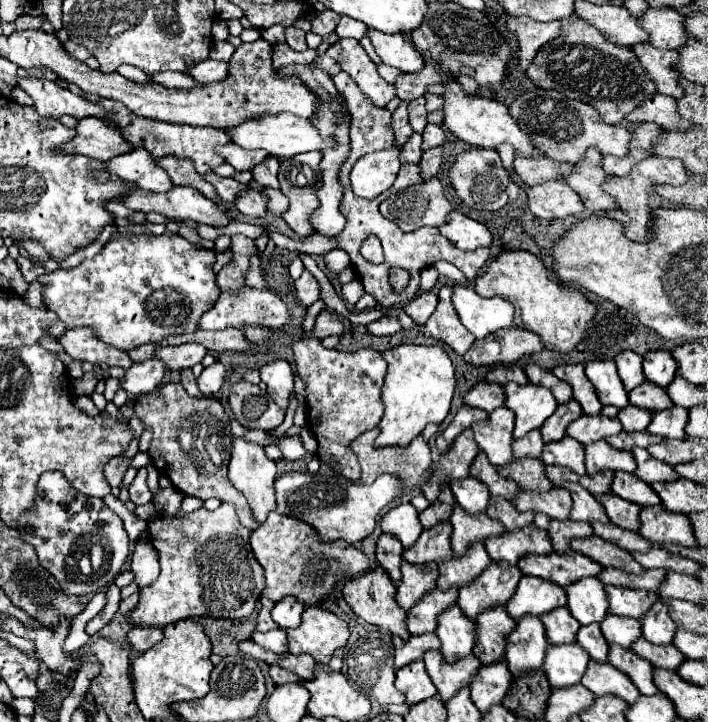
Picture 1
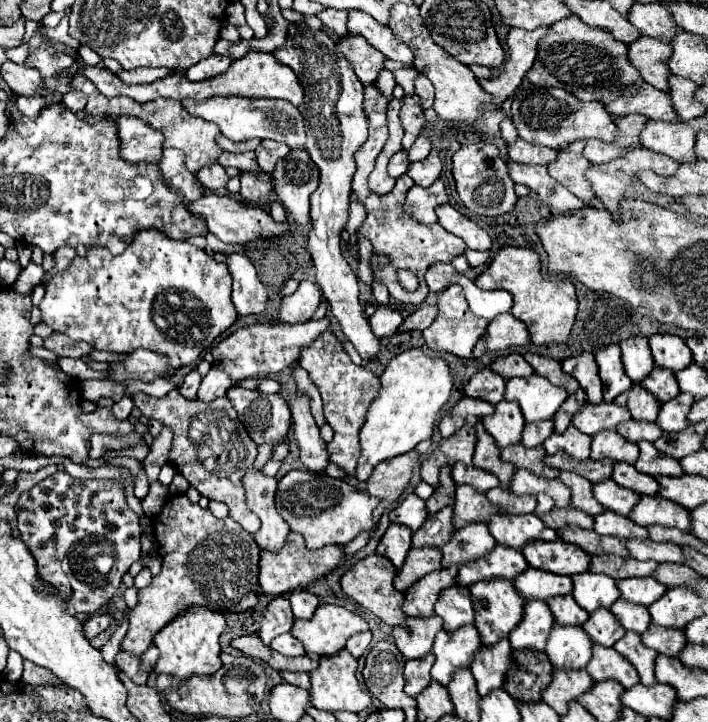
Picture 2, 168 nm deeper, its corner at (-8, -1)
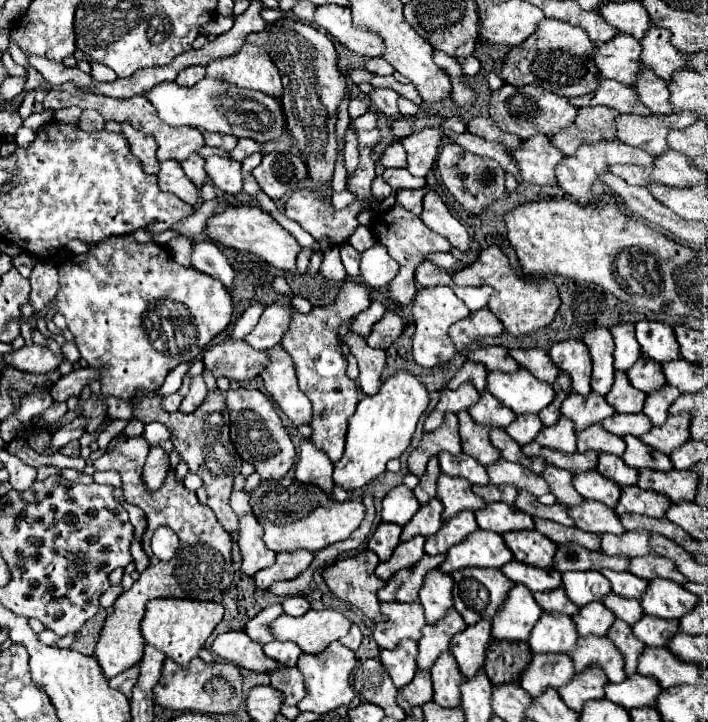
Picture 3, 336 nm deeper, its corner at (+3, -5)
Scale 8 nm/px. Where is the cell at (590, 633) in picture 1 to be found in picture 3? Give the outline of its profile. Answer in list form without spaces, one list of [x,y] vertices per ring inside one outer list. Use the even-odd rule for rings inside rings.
[[[593,602],[579,608],[579,612],[573,614],[573,622],[577,624],[579,636],[605,636],[607,630],[613,626],[615,616],[601,602]]]

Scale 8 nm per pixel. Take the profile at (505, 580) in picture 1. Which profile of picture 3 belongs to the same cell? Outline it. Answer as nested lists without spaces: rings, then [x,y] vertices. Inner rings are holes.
[[[477,530],[469,534],[461,544],[449,548],[445,562],[439,566],[441,572],[455,572],[459,568],[477,566],[477,568],[501,568],[513,560],[513,554],[505,546],[501,534]]]

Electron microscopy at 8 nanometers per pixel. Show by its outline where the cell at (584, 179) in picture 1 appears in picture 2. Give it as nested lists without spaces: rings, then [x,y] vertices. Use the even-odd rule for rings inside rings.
[[[584,140],[570,144],[568,150],[558,154],[556,164],[548,164],[548,172],[552,172],[552,176],[556,176],[560,184],[572,190],[572,194],[576,194],[586,206],[592,206],[592,202],[596,200],[596,194],[590,188],[590,182],[586,178],[586,170],[590,170],[592,164],[582,154],[584,146],[586,146]]]

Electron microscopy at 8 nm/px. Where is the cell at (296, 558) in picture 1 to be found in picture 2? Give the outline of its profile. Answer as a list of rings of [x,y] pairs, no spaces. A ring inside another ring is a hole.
[[[290,532],[286,538],[286,544],[280,550],[276,550],[276,552],[262,550],[258,580],[260,580],[264,594],[282,596],[282,594],[294,592],[294,590],[302,590],[302,588],[310,586],[312,582],[324,578],[334,568],[342,566],[344,560],[346,560],[346,554],[344,554],[342,546],[324,546],[318,550],[308,550],[304,544],[304,536],[300,536],[298,532]]]

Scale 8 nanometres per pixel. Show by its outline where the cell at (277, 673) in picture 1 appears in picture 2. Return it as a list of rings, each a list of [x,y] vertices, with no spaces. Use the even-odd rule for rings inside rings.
[[[282,672],[282,678],[284,678],[284,682],[288,682],[288,684],[300,686],[300,688],[304,688],[304,690],[310,690],[310,680],[308,680],[308,674],[306,674],[306,672],[296,672],[296,674],[292,674],[292,672]]]

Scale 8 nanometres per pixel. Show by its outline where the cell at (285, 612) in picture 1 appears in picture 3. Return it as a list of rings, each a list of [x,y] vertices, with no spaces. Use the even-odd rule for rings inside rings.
[[[289,596],[283,600],[283,612],[289,616],[303,616],[309,610],[309,602],[303,596]]]

